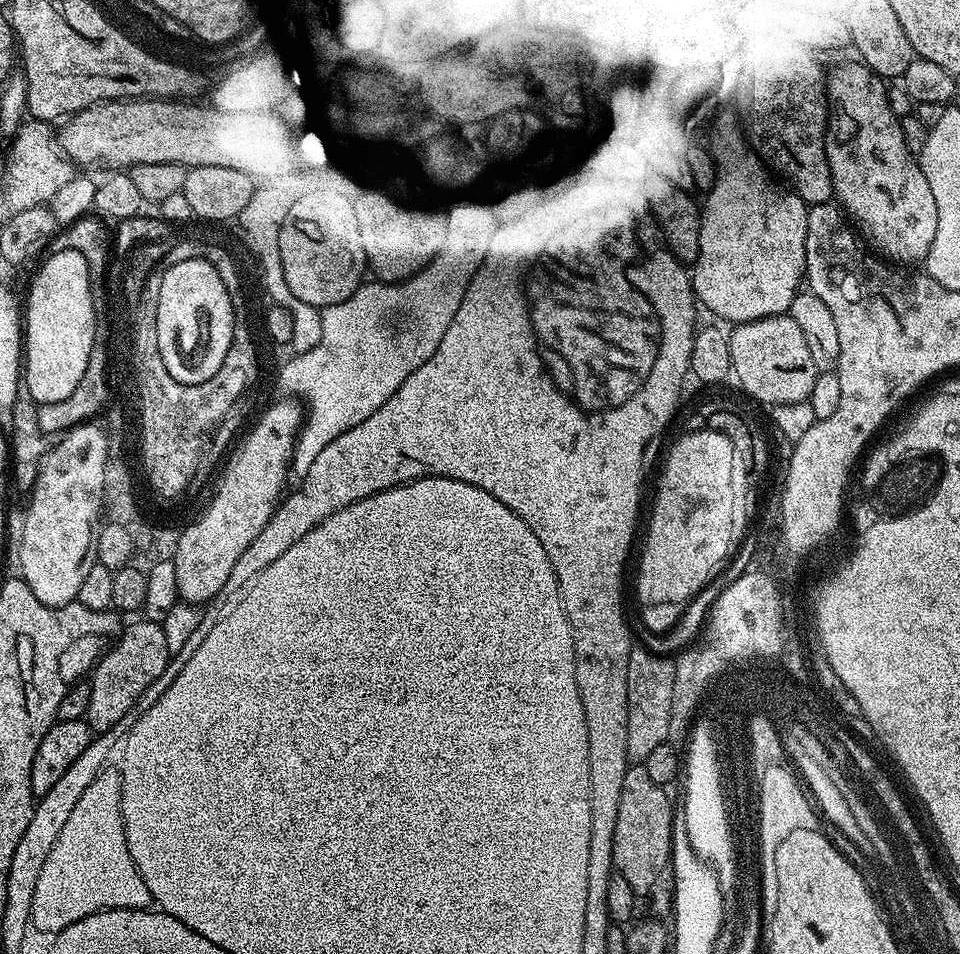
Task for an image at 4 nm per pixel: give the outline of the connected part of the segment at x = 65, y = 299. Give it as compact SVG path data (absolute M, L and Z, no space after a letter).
M78 250L53 251L52 257L41 266L28 288L26 319L22 324L22 384L27 395L37 405L62 402L78 386L89 361L90 348L98 335L97 305L91 298L93 277L88 274L86 258Z

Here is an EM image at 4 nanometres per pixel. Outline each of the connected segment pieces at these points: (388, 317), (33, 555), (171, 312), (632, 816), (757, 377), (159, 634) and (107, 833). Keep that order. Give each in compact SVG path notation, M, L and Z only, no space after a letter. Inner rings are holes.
M491 203L488 204L456 204L451 209L447 209L446 215L446 242L442 246L439 256L424 269L423 272L403 281L403 282L375 282L376 284L361 283L354 294L350 294L350 298L346 298L346 302L338 302L334 306L326 306L320 313L320 321L322 322L322 334L324 339L320 341L318 346L314 346L314 350L299 352L293 355L293 360L288 360L284 365L280 364L278 368L278 381L280 380L280 388L285 397L295 398L306 409L306 415L303 417L300 425L300 432L296 435L296 445L292 451L291 471L297 477L302 478L306 474L306 470L310 470L310 466L314 463L314 458L318 458L318 454L324 447L330 446L330 442L334 442L334 438L338 438L338 434L346 434L346 430L350 430L354 426L358 426L358 422L366 422L366 418L370 418L370 414L374 414L374 410L378 410L388 401L388 399L402 386L402 382L406 382L406 378L410 374L414 374L414 370L418 370L418 366L422 366L434 354L434 350L438 346L438 342L442 342L442 338L446 334L446 330L450 326L450 322L458 314L458 310L464 305L464 297L470 291L470 285L477 279L478 273L487 265L495 247L496 242L500 238L502 231L502 220L498 215L495 207ZM404 308L408 308L408 321L401 326L400 332L396 328L392 328L404 316Z
M96 422L79 424L77 428L71 428L68 432L63 433L57 440L60 441L58 441L53 448L51 445L51 447L47 449L46 455L43 458L43 463L40 465L40 472L37 474L36 484L30 493L32 505L26 508L25 534L22 539L21 552L22 570L19 573L22 579L30 586L30 590L34 590L34 598L38 598L38 602L42 602L51 608L61 608L64 604L73 603L78 594L78 586L82 586L82 578L86 578L90 567L90 557L94 552L94 533L97 531L98 521L101 519L99 502L102 499L103 471L107 469L107 434L100 424L96 425Z
M195 258L164 269L161 289L158 290L157 336L158 353L162 356L170 377L180 384L198 384L206 382L206 378L214 378L231 346L234 324L230 294L226 294L226 286L211 262Z
M629 766L626 770L626 778L622 778L622 799L618 801L618 823L614 825L614 854L612 855L612 867L617 873L626 878L630 886L633 888L636 894L642 894L642 892L651 893L653 889L657 887L656 883L660 880L660 875L667 873L670 868L670 861L672 859L672 826L674 823L674 817L672 817L672 804L668 801L665 785L654 782L647 774L647 770L644 766Z
M791 315L768 316L752 324L739 324L731 329L728 341L732 372L740 379L746 395L769 406L803 404L810 400L815 380L821 373L814 366L806 334L802 334Z
M145 618L138 619L137 624L132 624L121 631L118 639L101 655L96 661L90 673L90 706L86 717L89 728L93 733L99 734L109 732L126 714L130 714L139 705L142 694L147 690L157 678L162 678L162 670L166 670L168 665L169 651L166 646L166 634L164 625L155 624Z
M104 767L86 786L43 863L32 903L40 928L60 928L60 924L68 924L68 920L76 920L84 912L92 915L107 909L147 909L153 903L126 846L122 818L124 777L119 767L112 767Z

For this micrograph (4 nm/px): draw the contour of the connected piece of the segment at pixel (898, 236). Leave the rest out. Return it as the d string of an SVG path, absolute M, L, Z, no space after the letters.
M859 67L850 69L840 84L840 121L837 124L835 121L834 124L834 132L836 128L840 145L832 156L834 188L838 193L838 200L840 196L839 203L843 211L857 225L860 223L864 227L863 235L868 235L885 252L885 257L893 256L904 263L901 265L912 266L908 264L916 264L919 260L921 263L928 259L928 251L938 234L938 206L921 161L912 157L912 152L904 141L904 132L896 121L896 112L888 101L887 90L884 89L885 81L875 75L871 68Z

